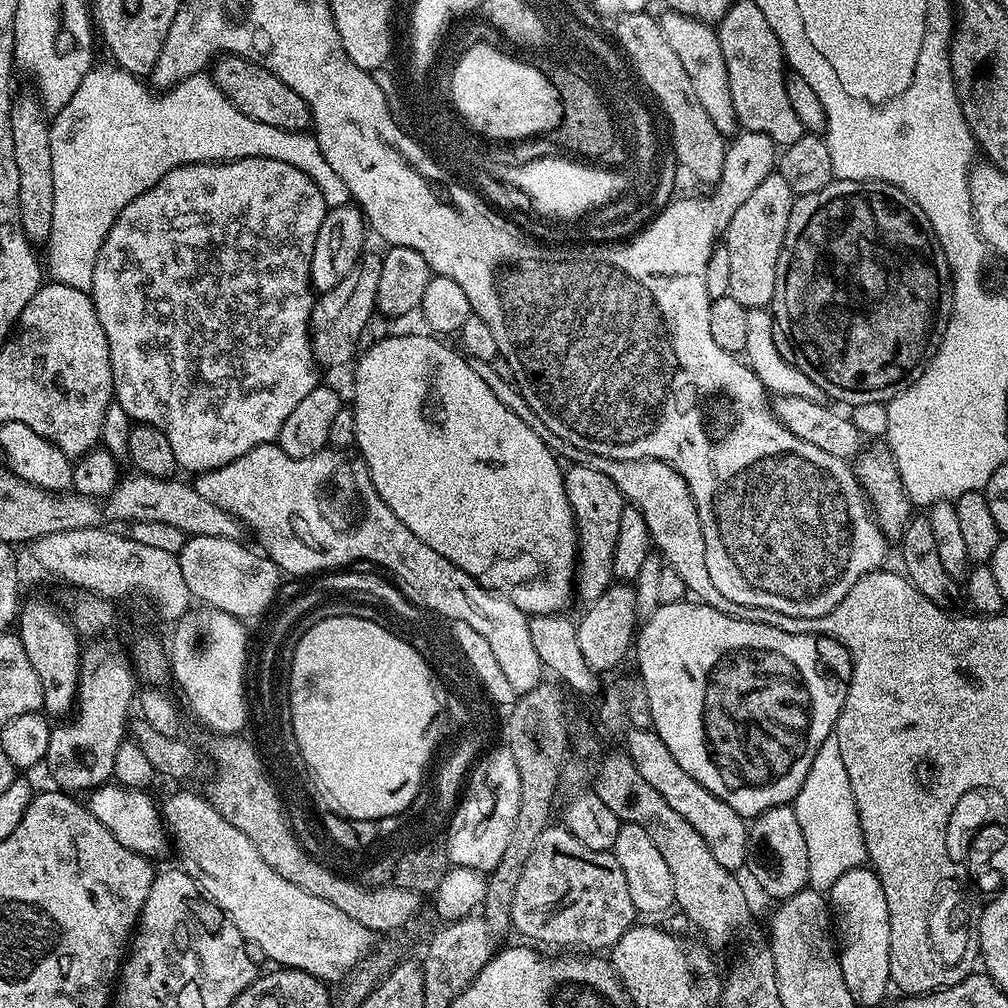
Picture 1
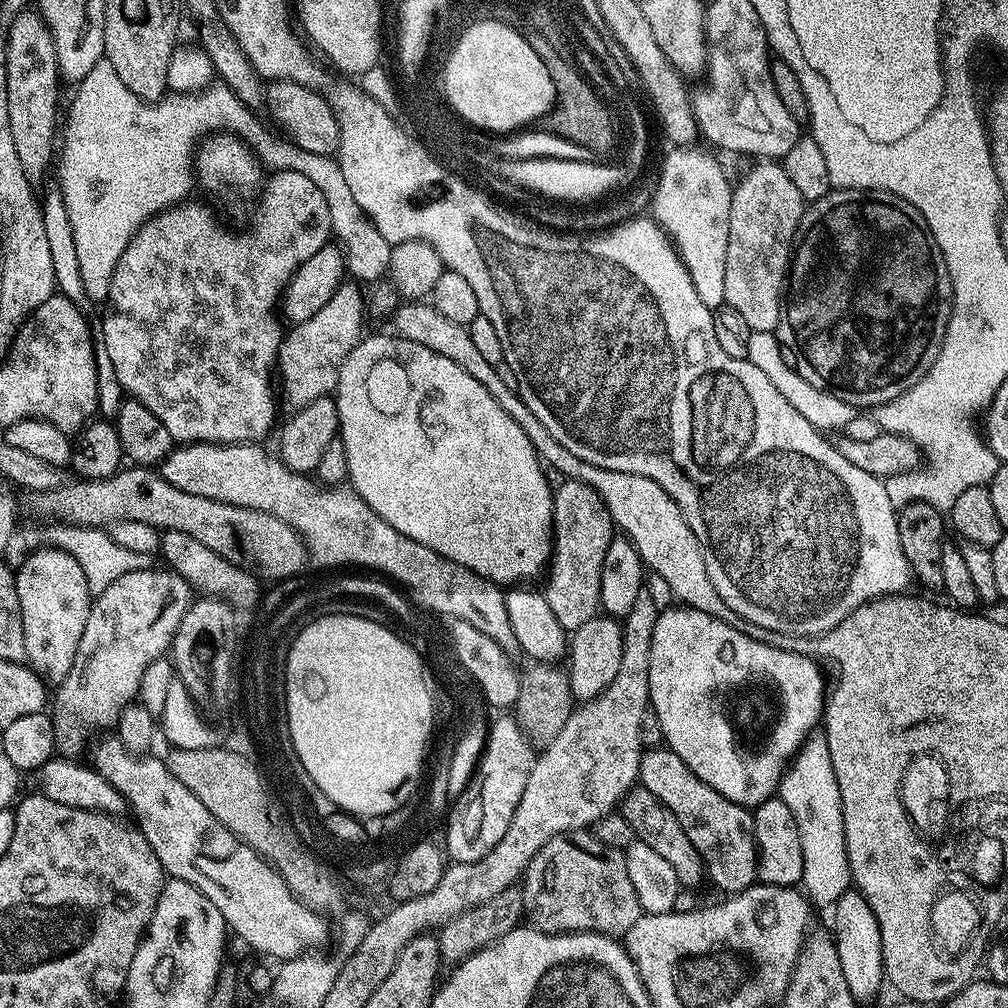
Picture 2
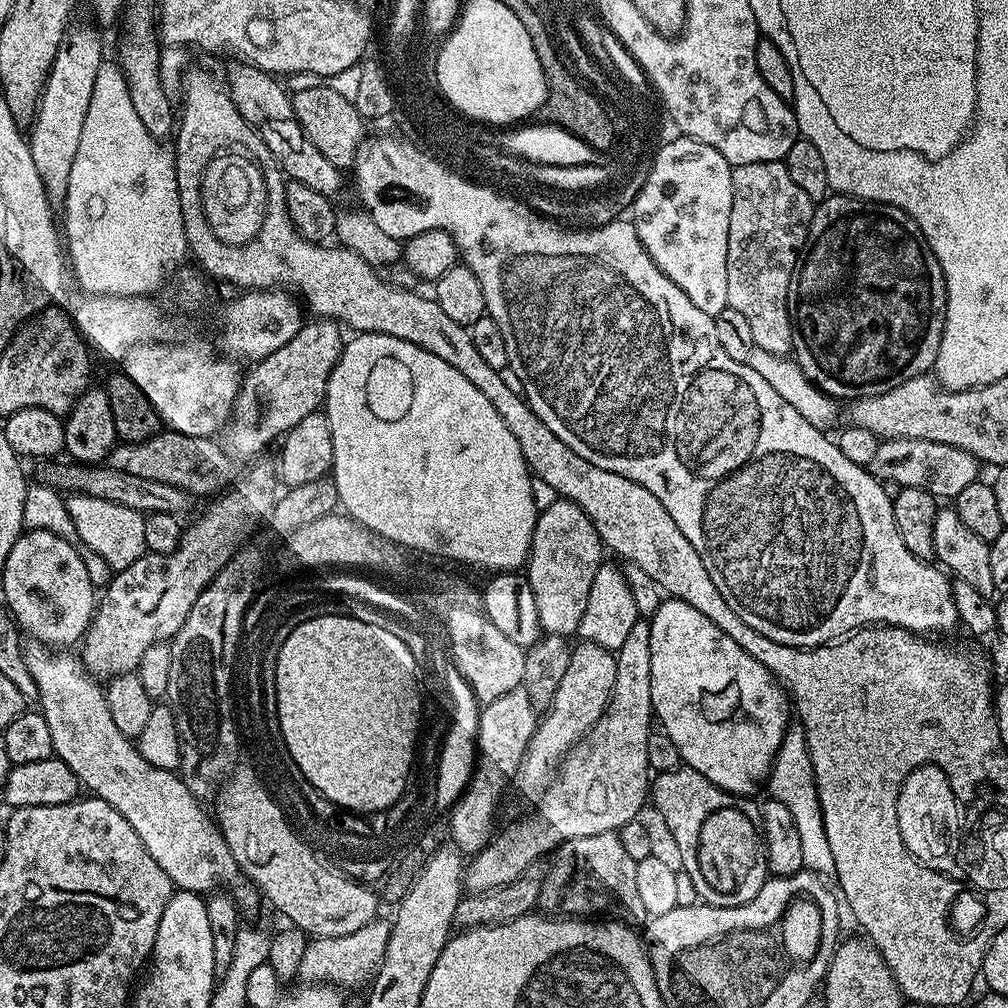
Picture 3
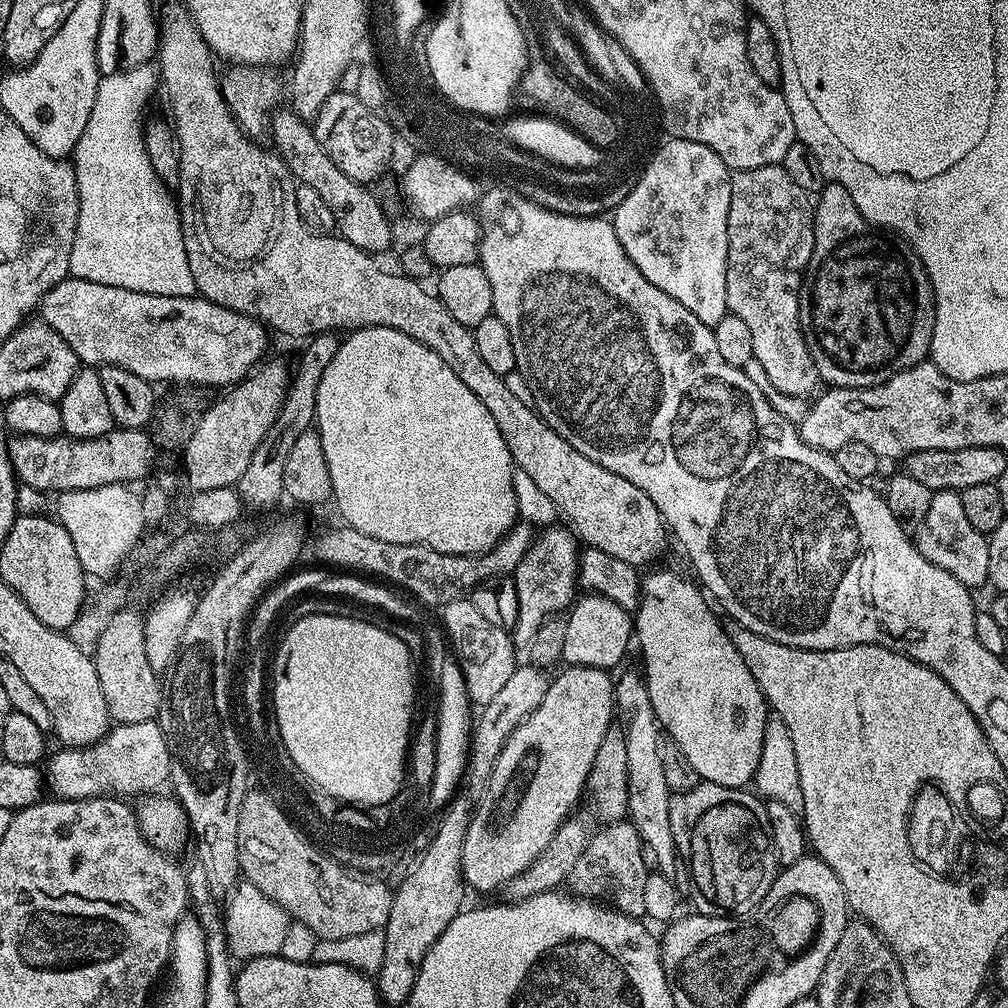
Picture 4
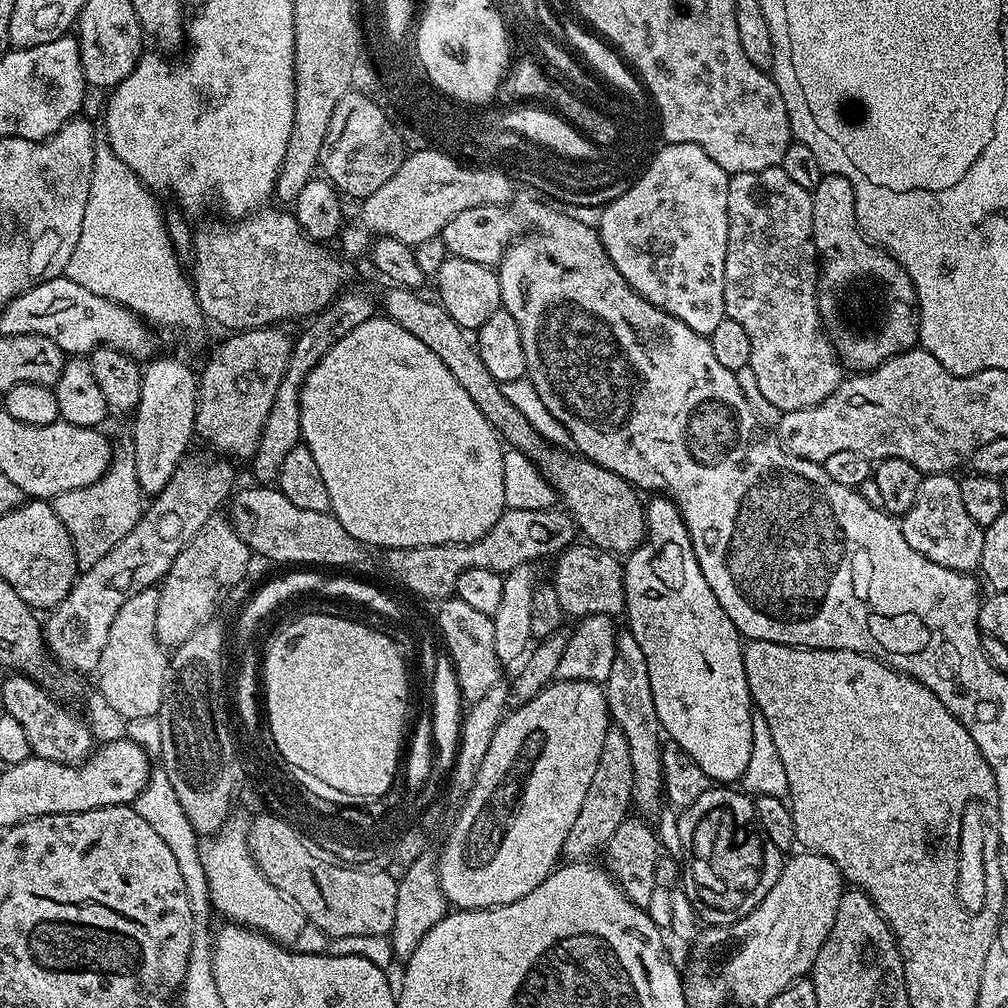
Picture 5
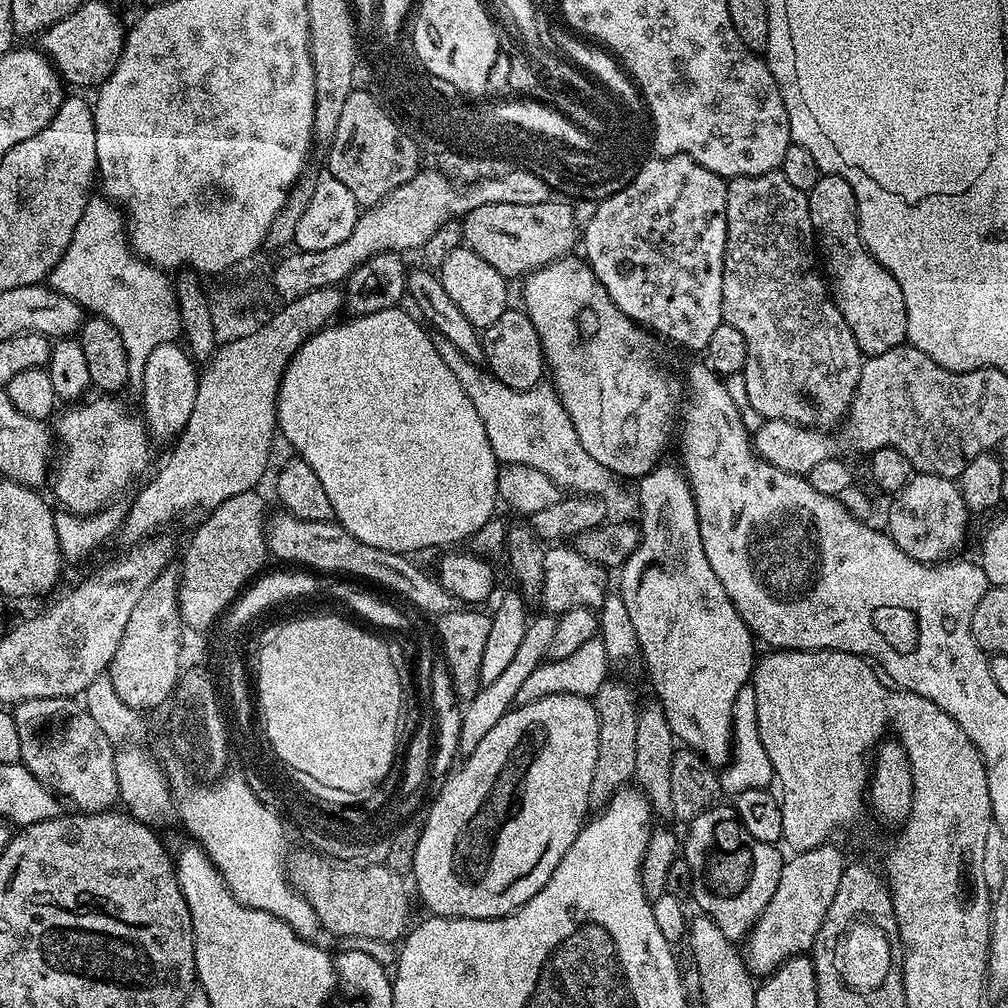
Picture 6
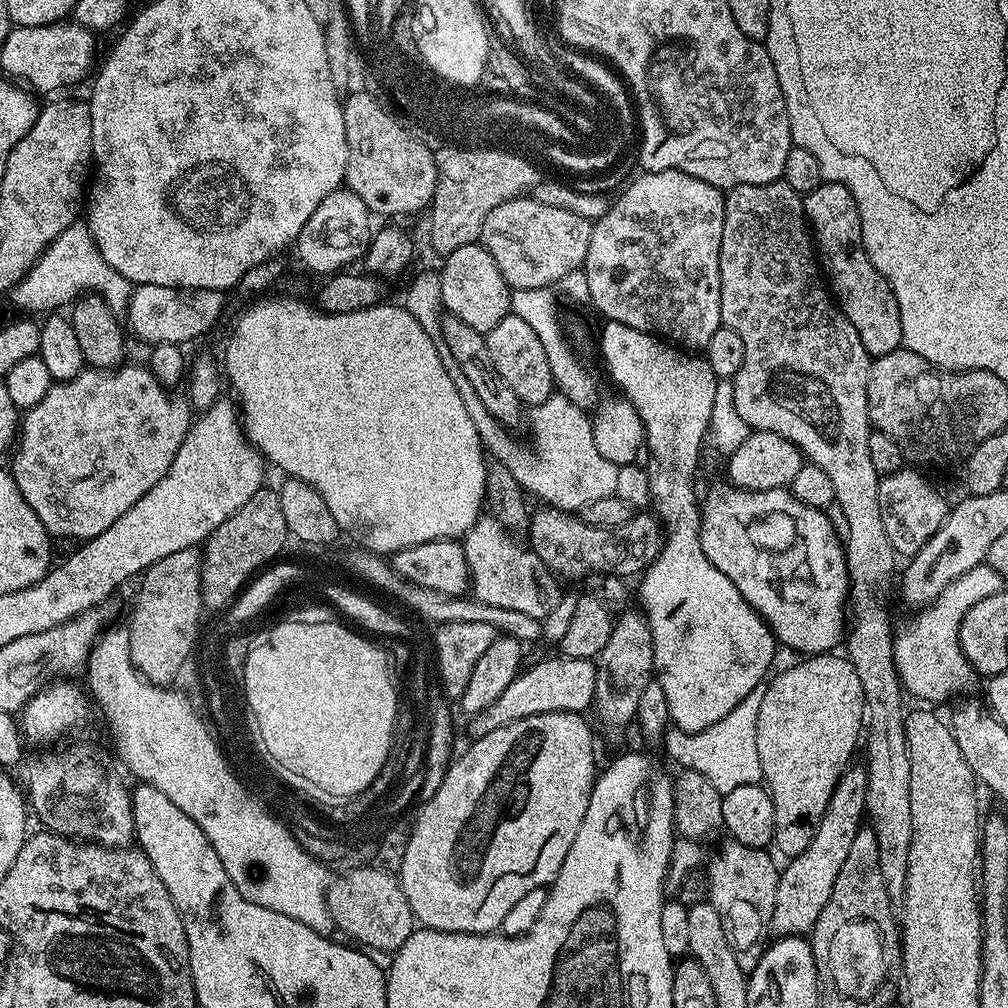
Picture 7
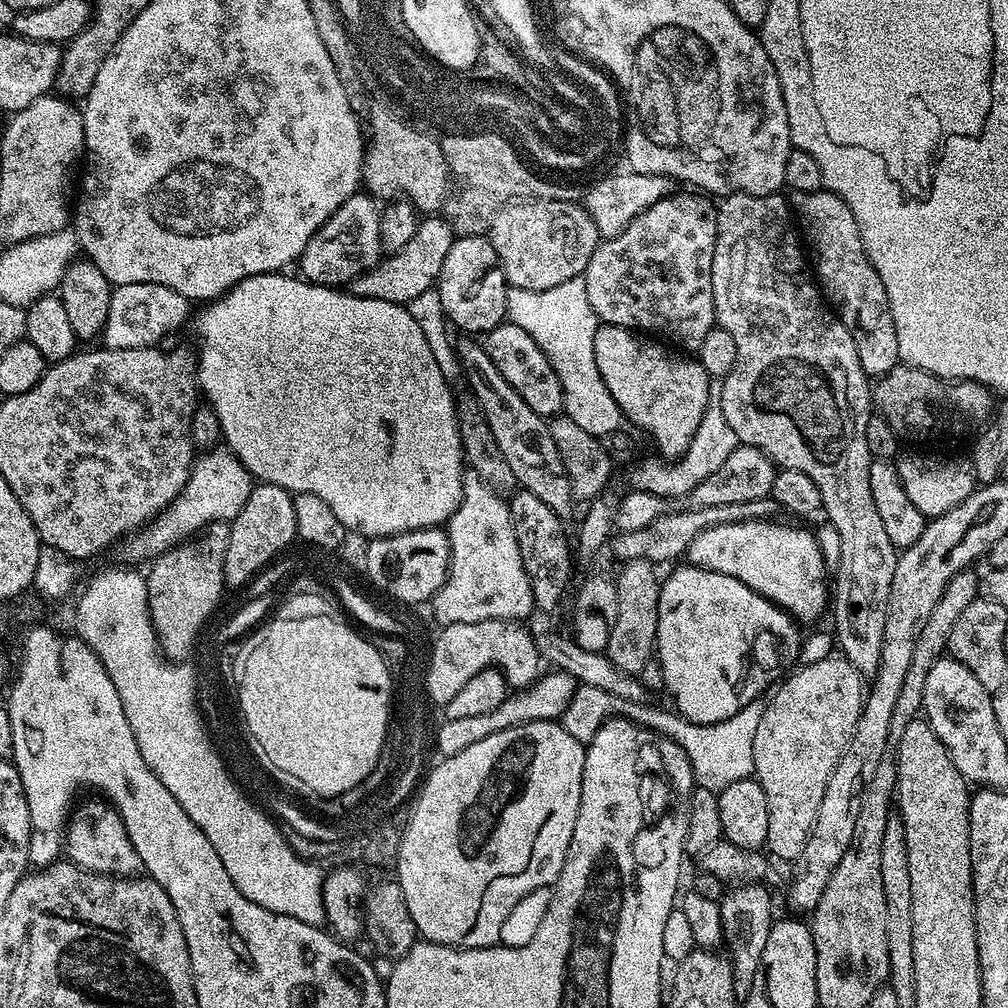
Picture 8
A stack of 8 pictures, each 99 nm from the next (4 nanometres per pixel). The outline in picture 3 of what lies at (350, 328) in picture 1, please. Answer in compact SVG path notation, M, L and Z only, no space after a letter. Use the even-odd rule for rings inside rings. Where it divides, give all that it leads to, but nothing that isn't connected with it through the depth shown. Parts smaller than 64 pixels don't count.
M316 318L266 358L255 361L240 381L240 389L232 407L232 416L224 425L222 444L233 457L256 458L267 444L275 445L306 414L323 405L326 386L334 366L344 351L345 337L340 337L341 325L327 318Z

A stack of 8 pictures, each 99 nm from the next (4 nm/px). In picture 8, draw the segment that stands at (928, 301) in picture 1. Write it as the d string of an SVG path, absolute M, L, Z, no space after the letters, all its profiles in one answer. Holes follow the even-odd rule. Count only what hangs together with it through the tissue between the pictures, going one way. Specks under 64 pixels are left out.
M821 190L819 192L792 192L790 207L798 221L803 243L810 253L818 287L825 301L831 305L846 326L846 330L850 330L850 338L854 338L854 346L858 350L858 362L862 362L862 370L870 378L885 376L890 370L894 370L896 364L901 363L898 350L898 330L894 326L894 314L890 314L886 286L882 286L882 278L878 278L878 270L874 270L874 266L866 254L860 227L854 214L850 214L850 206L846 206L846 202L842 202L842 198L838 198L838 194Z

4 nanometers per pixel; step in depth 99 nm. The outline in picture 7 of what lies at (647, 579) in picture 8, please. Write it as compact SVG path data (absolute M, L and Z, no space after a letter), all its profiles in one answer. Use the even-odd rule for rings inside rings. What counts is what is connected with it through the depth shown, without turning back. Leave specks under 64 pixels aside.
M626 612L622 616L617 615L612 625L610 642L595 657L596 666L596 698L594 701L594 711L600 715L600 720L612 732L620 732L628 724L632 724L636 719L638 701L646 684L653 679L653 644L652 632L649 629L647 620L639 612Z

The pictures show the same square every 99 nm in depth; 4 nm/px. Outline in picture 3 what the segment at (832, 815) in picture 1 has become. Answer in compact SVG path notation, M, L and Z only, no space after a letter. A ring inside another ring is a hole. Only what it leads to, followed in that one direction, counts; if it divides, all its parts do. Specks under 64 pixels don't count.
M798 722L789 723L782 746L778 746L776 760L766 781L767 795L771 799L782 802L790 815L794 817L794 826L798 826L798 834L802 837L802 862L805 869L821 878L835 877L834 853L830 850L830 842L826 838L826 826L822 822L822 806L816 789L816 779L812 773L810 754L804 737L804 727Z

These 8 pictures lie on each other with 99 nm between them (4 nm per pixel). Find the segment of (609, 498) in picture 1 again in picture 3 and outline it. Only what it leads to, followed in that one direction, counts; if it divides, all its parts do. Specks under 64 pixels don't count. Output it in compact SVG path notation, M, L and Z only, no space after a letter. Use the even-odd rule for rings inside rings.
M557 498L552 506L539 510L528 551L526 575L534 594L534 606L538 606L541 633L565 638L579 633L594 574L598 574L605 556L604 543L582 506Z

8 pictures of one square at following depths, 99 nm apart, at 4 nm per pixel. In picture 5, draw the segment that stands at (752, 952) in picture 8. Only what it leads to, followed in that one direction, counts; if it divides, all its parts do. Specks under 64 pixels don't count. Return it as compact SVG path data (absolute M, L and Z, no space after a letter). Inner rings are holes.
M712 786L679 813L678 831L681 834L681 845L687 853L686 868L692 871L692 880L696 883L687 885L686 891L692 899L697 917L701 921L704 919L703 923L708 926L733 924L750 914L750 910L757 908L762 898L770 894L786 863L778 846L766 839L760 826L760 817L756 815L753 797L736 790L732 786Z

